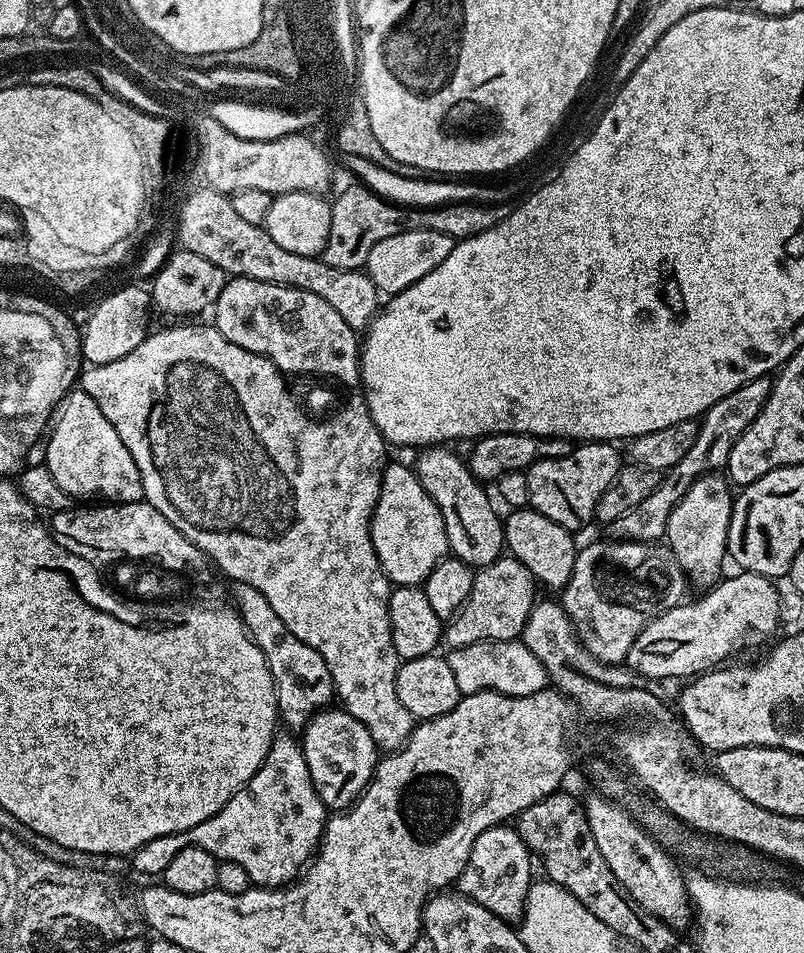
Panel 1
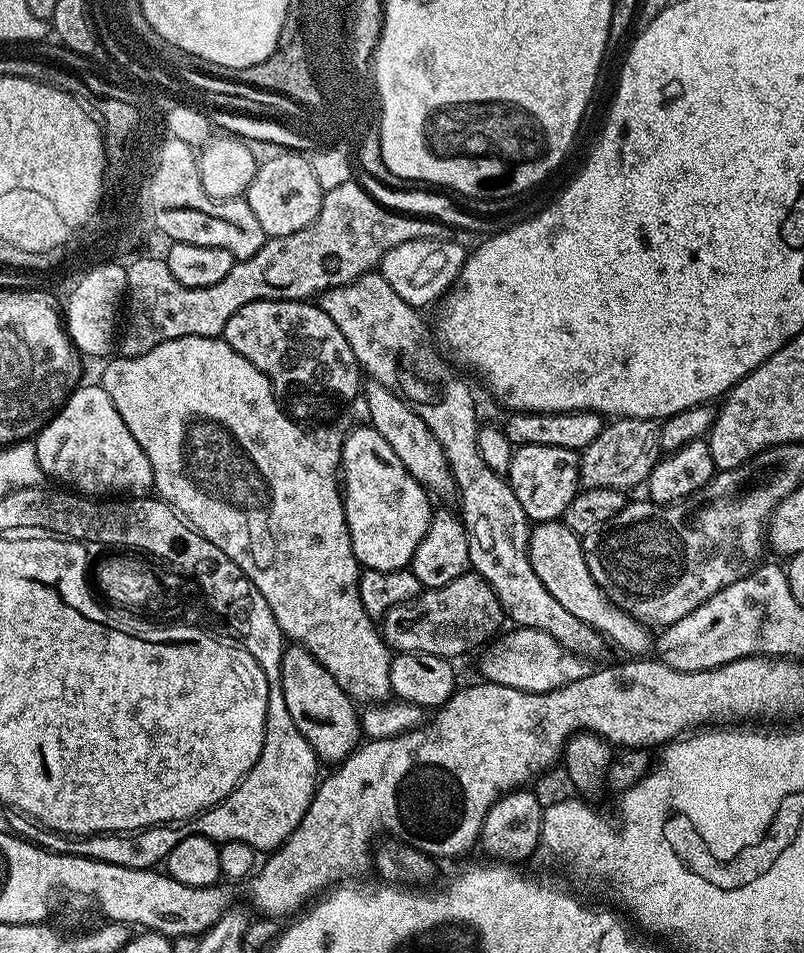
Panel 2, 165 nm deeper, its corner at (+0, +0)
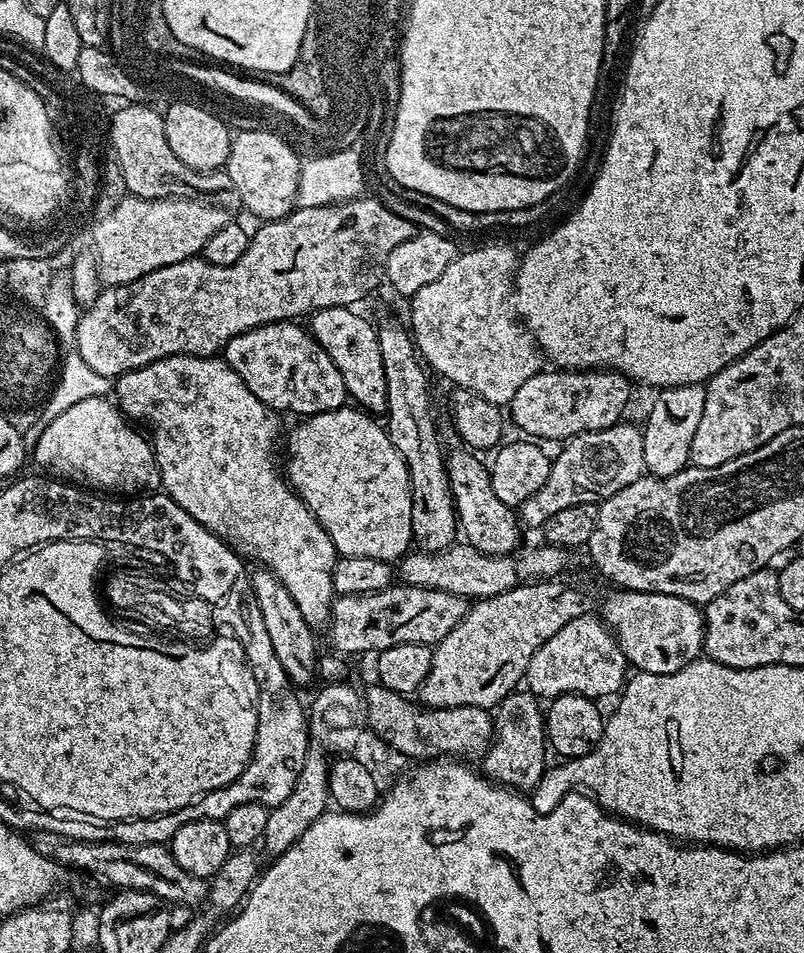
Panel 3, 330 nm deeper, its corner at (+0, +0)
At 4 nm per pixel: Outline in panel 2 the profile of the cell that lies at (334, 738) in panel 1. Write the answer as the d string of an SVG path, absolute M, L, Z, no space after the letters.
M289 643L285 647L280 669L282 670L282 695L286 697L286 710L290 710L290 718L294 718L294 726L302 730L302 738L310 742L310 746L321 761L343 762L351 752L356 751L362 740L361 713L352 697L346 694L346 690L342 690L342 686L338 686L338 682L334 682L334 674L330 674L330 670L326 670L326 666L322 666L322 662L318 662L318 658L314 658L314 654L310 654L310 650L306 650L301 644Z

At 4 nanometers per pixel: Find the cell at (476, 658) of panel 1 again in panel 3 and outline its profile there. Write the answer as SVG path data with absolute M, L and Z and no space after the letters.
M589 614L566 622L566 626L550 638L550 642L538 649L534 658L530 658L523 683L527 691L537 698L555 698L562 694L615 697L623 689L629 672L629 662L622 654L616 637L599 615Z

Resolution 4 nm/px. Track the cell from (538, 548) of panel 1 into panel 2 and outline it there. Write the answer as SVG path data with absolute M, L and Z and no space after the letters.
M541 520L531 525L528 533L528 553L530 566L534 566L534 574L560 605L574 618L586 622L595 632L599 632L605 641L617 644L629 657L640 658L651 653L654 648L654 636L648 632L649 625L635 620L630 613L622 610L594 582L594 574L590 574L590 566L586 566L586 554L581 537L574 534L560 520Z

